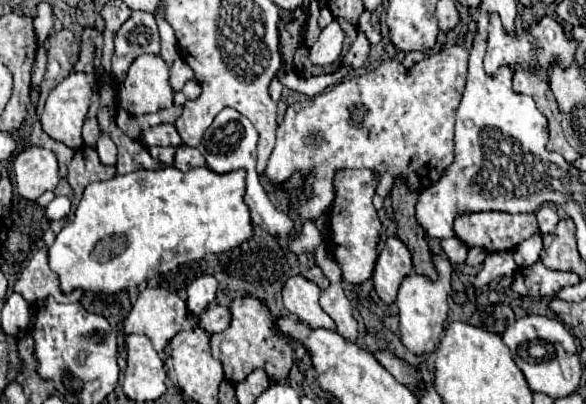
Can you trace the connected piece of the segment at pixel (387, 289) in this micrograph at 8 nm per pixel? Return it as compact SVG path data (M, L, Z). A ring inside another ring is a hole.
M392 236L378 254L374 268L374 290L384 304L392 304L398 294L398 284L412 272L412 256L406 244Z

